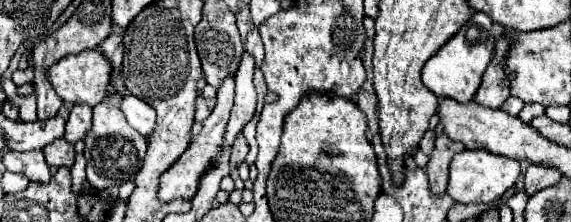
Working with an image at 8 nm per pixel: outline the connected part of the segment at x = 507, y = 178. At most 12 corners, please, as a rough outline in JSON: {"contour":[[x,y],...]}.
{"contour":[[488,151],[450,163],[448,195],[458,203],[498,201],[520,163]]}

